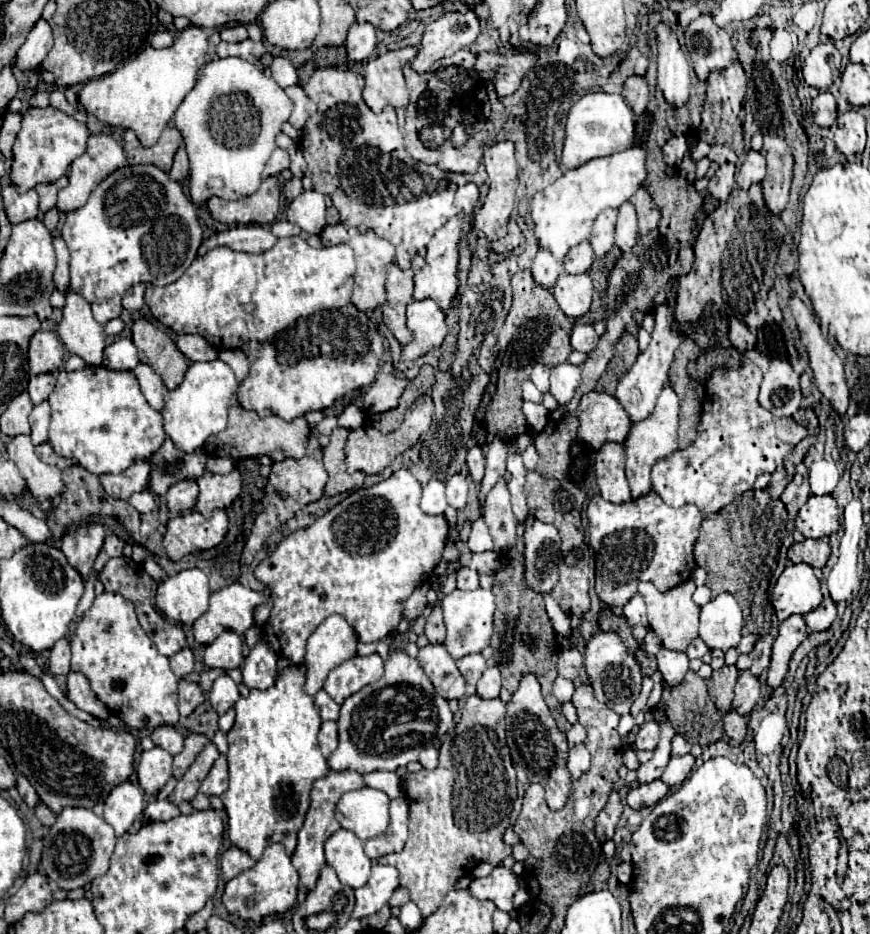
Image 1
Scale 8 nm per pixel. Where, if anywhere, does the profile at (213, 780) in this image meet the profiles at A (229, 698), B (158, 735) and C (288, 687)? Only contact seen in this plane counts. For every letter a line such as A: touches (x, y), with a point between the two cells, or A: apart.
A: apart
B: apart
C: touches (228, 774)

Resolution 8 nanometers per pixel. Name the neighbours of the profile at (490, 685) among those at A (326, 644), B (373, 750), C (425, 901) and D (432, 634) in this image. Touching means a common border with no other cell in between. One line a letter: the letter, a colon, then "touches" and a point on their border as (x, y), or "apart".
A: apart
B: apart
C: touches (485, 698)
D: apart

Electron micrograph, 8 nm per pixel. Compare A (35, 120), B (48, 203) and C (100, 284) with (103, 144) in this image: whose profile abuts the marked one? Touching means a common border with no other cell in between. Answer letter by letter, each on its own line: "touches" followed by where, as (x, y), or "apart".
A: touches (78, 156)
B: touches (57, 198)
C: touches (96, 187)

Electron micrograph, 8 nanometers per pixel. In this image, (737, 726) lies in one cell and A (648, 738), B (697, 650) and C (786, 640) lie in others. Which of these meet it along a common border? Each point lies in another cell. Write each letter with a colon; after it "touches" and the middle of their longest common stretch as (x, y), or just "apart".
A: apart
B: apart
C: apart

